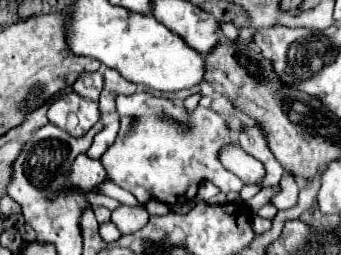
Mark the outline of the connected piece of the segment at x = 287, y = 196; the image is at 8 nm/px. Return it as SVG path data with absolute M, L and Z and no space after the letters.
M283 174L281 178L281 192L271 200L277 208L291 208L297 204L297 194L299 194L299 182L293 174Z

